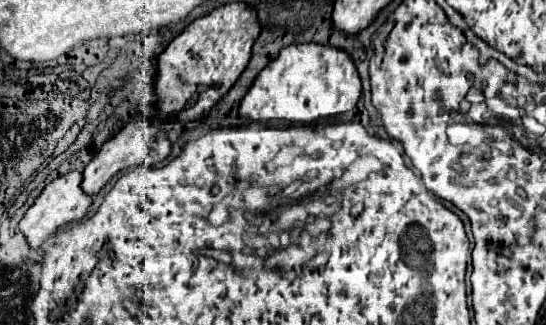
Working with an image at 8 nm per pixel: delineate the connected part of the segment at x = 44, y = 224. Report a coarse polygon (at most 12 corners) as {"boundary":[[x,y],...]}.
{"boundary":[[77,170],[57,176],[19,228],[33,250],[85,218],[91,196]]}

